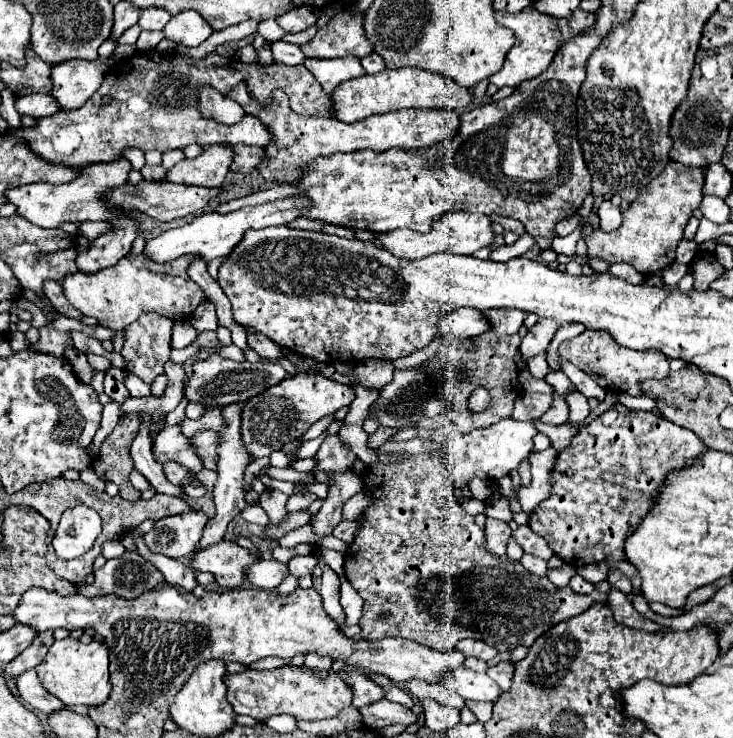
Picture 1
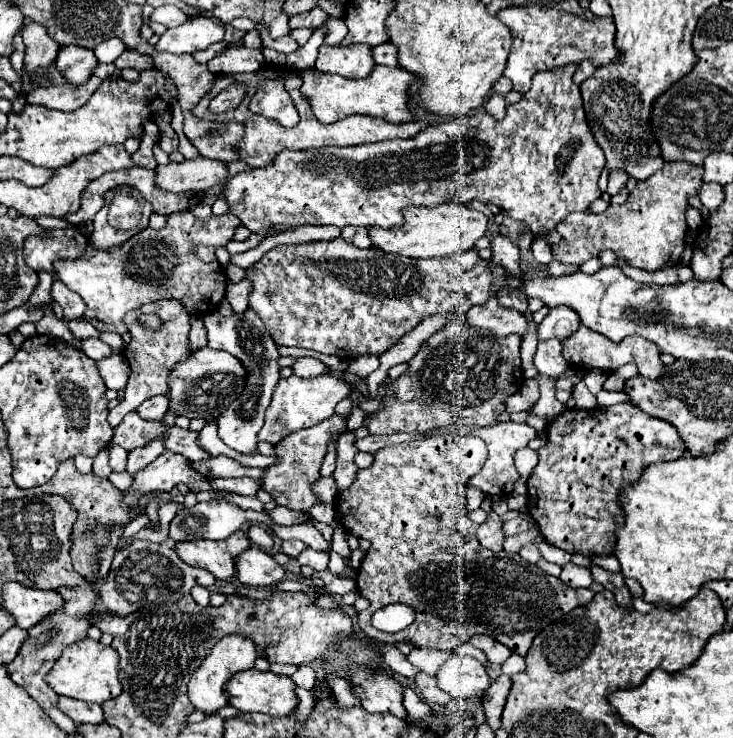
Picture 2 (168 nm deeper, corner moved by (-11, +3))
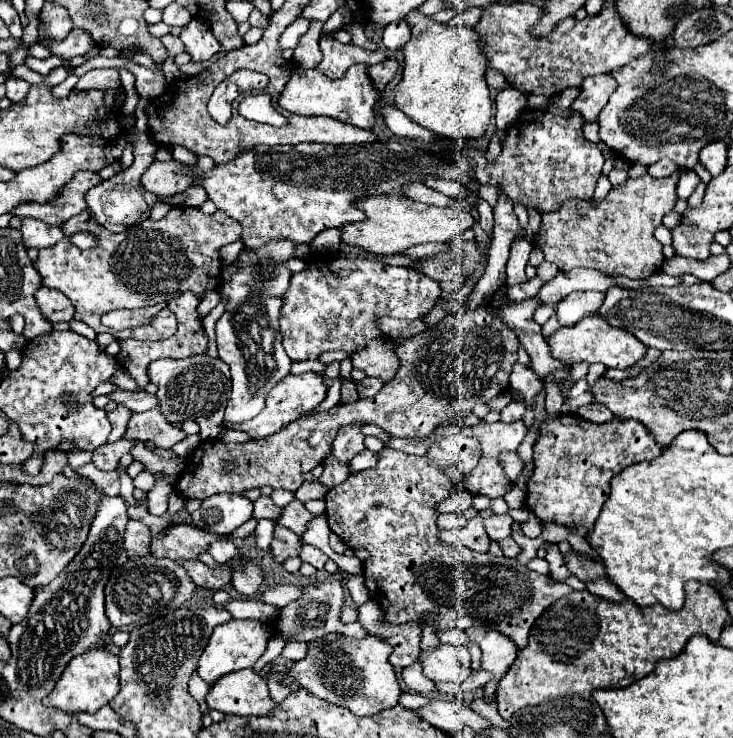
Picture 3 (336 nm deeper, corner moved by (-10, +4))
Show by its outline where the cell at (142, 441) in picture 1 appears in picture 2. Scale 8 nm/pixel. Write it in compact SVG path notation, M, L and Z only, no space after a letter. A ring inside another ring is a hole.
M155 395L153 399L143 401L143 403L137 407L137 413L139 413L143 419L163 419L165 413L167 413L167 403L169 403L169 399L167 399L165 395Z

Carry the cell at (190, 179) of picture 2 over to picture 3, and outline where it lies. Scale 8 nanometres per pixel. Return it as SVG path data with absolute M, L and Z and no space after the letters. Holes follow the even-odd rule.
M170 160L170 162L152 162L152 166L144 172L142 176L142 186L148 192L154 192L158 196L174 196L180 192L186 192L192 184L194 178L190 178L190 174L184 174L178 170L184 164L178 160Z

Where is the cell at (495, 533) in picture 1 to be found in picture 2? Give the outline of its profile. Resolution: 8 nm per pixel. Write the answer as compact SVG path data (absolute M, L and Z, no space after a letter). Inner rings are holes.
M489 513L487 515L487 523L481 523L481 527L479 527L479 531L477 531L477 539L479 539L479 543L485 547L485 549L489 549L489 551L501 551L503 549L503 539L505 539L505 535L503 535L503 531L501 531L501 519L499 519L499 515L497 513Z

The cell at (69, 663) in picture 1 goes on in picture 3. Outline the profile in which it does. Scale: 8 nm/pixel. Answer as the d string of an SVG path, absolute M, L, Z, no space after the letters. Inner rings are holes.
M94 648L94 650L88 650L84 654L78 654L68 662L60 680L56 682L52 692L44 698L44 704L60 708L68 714L74 714L80 710L82 712L100 710L100 706L106 706L120 690L118 688L118 672L120 672L118 656L104 650L104 648Z

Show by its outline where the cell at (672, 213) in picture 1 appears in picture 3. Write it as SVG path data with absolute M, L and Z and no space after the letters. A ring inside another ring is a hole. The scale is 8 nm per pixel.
M674 172L666 178L652 178L650 174L632 180L628 178L624 186L612 188L608 196L594 206L592 202L568 202L556 212L542 214L542 230L538 236L538 246L544 250L544 258L548 262L554 262L560 270L572 270L576 266L586 266L600 270L602 274L624 274L628 278L644 278L654 272L662 270L664 254L662 244L654 238L654 230L662 226L662 218L674 210L674 204L678 200L676 184L678 184L680 172Z

